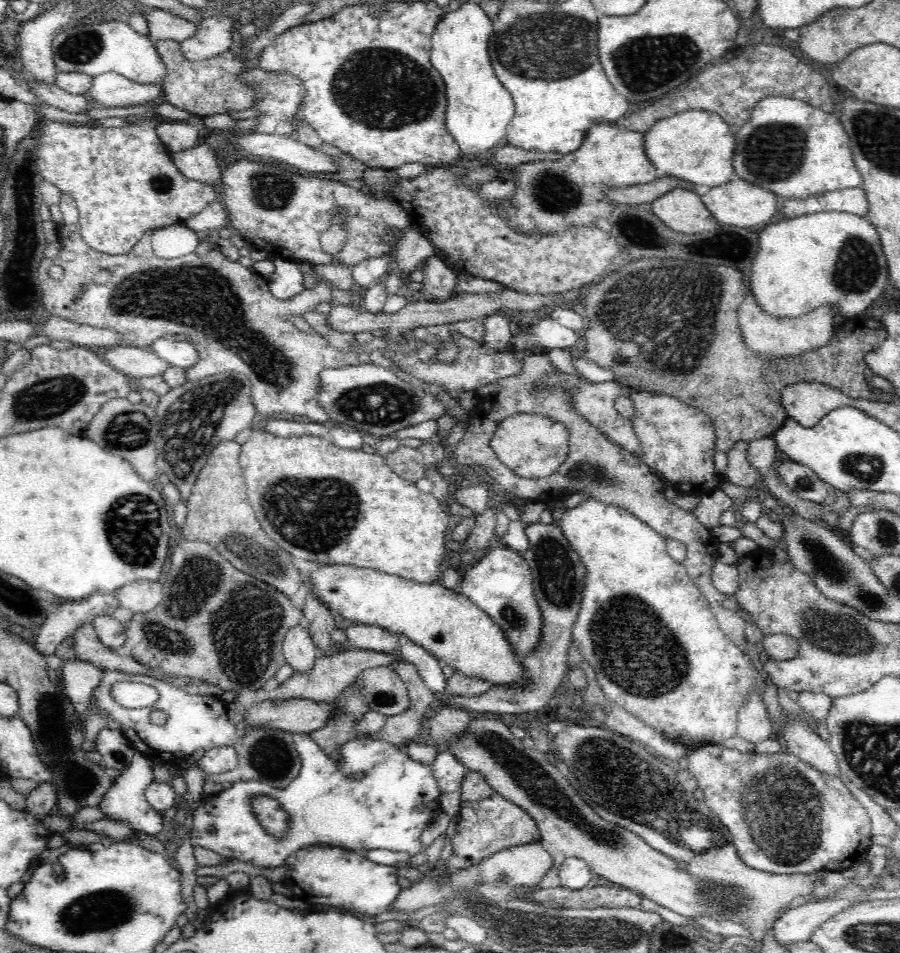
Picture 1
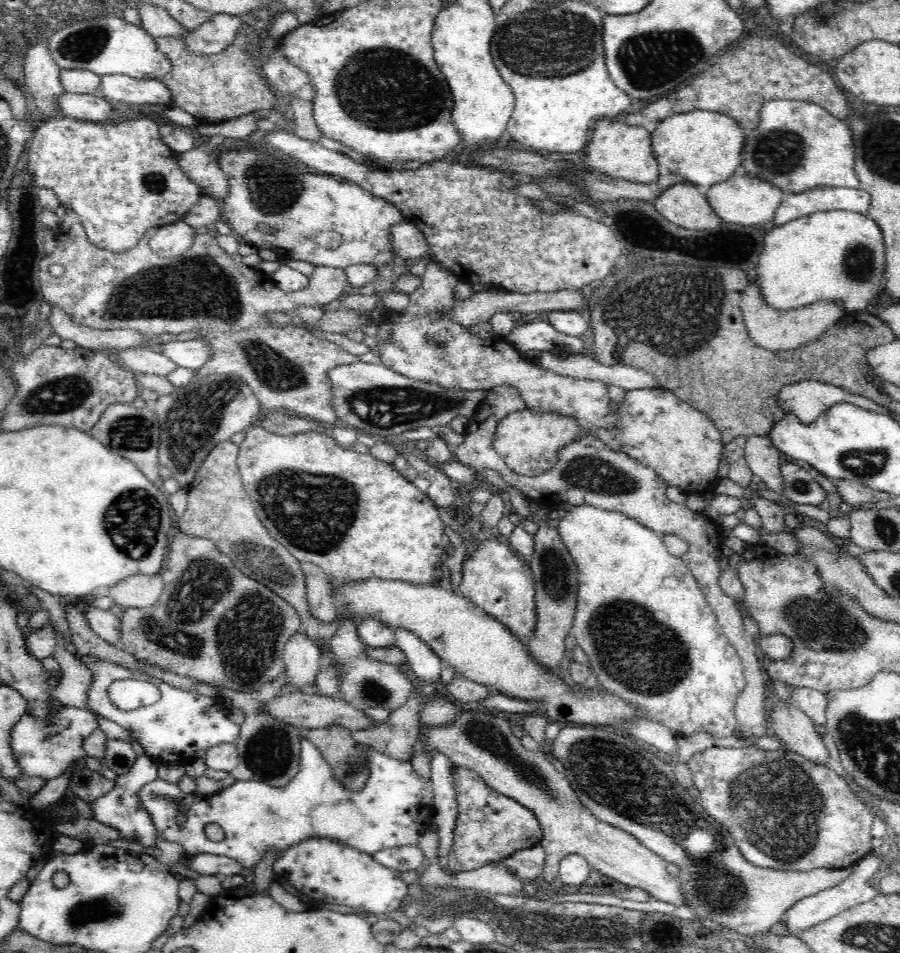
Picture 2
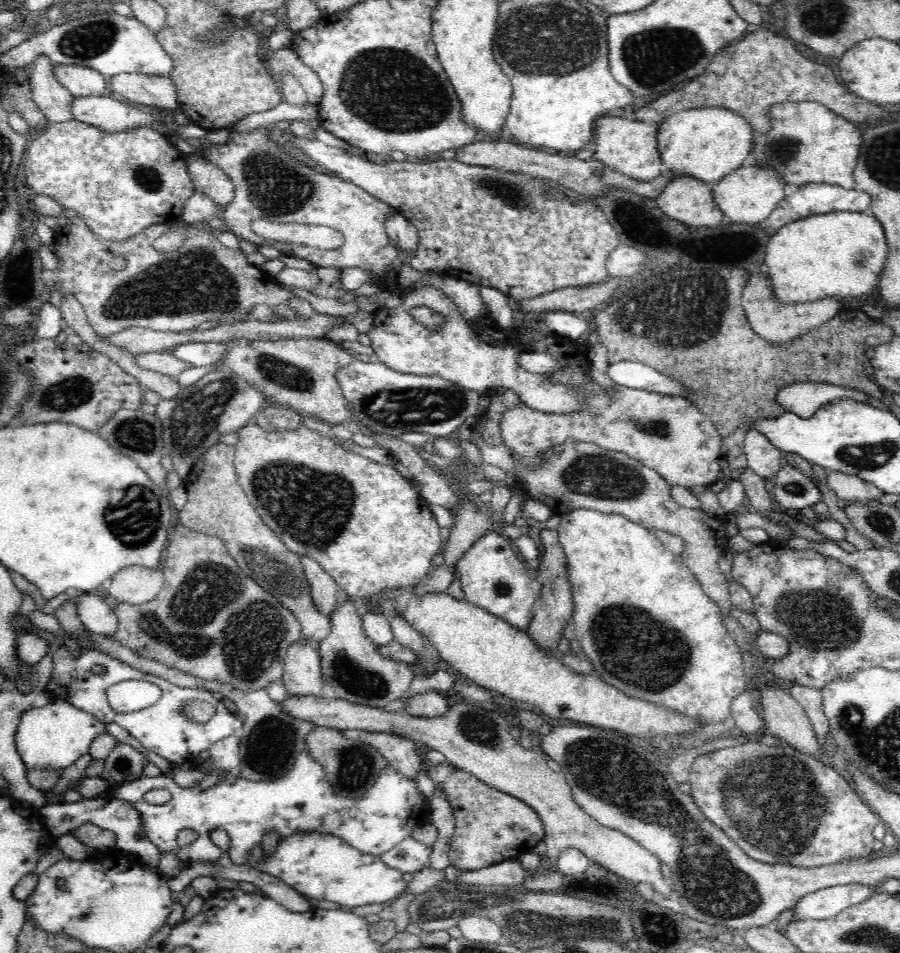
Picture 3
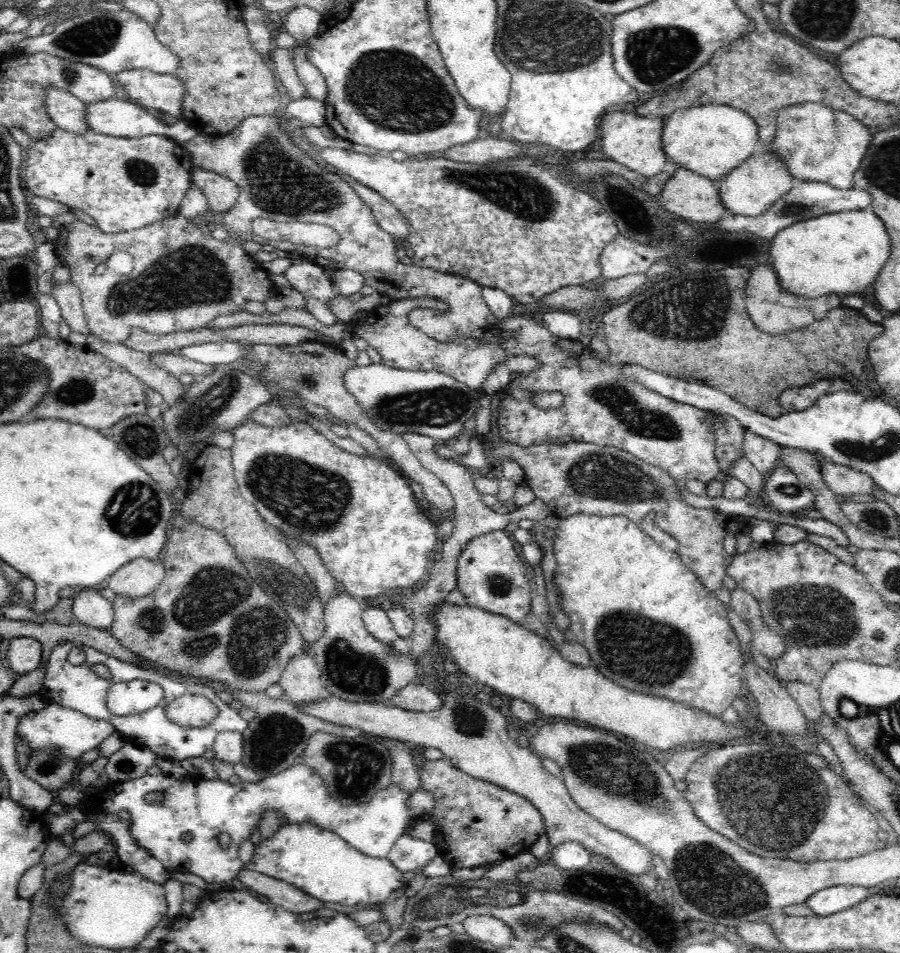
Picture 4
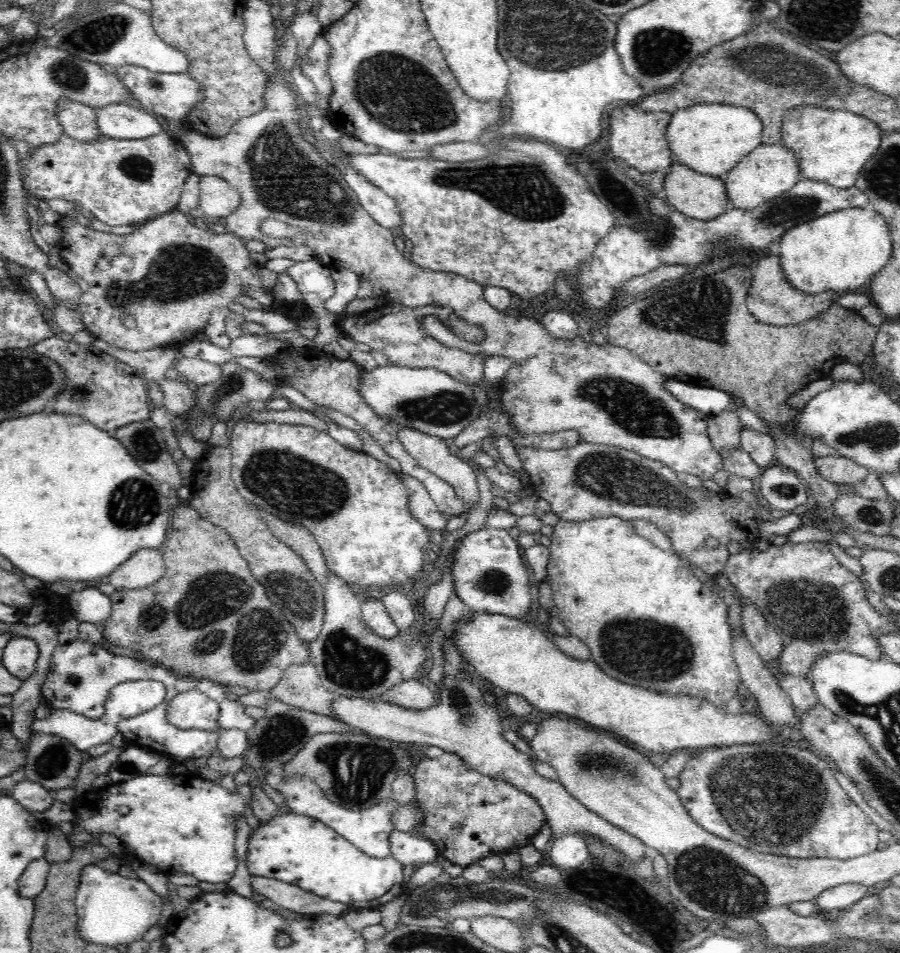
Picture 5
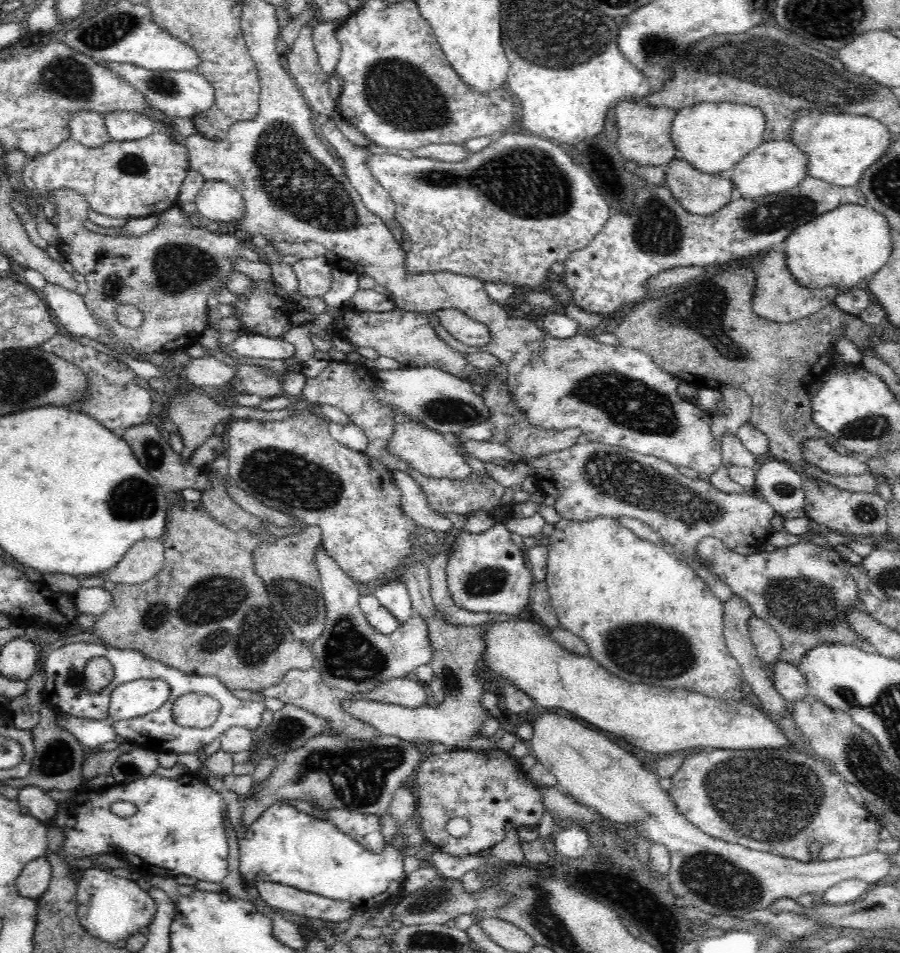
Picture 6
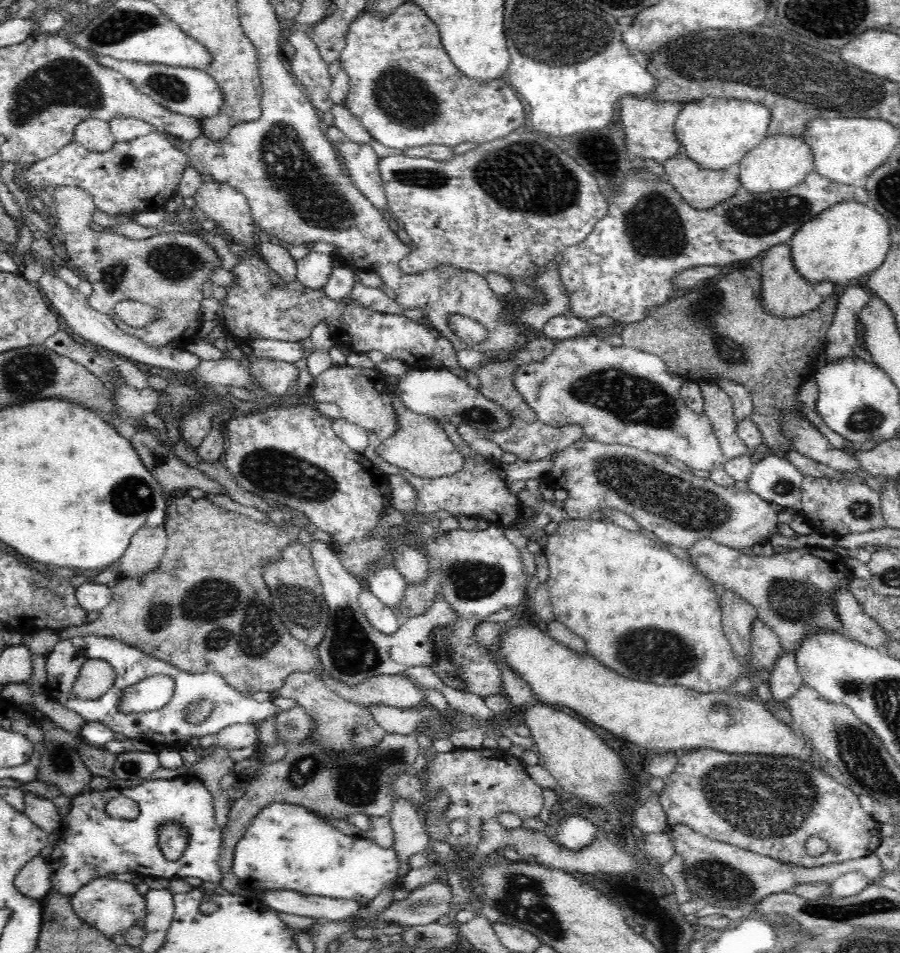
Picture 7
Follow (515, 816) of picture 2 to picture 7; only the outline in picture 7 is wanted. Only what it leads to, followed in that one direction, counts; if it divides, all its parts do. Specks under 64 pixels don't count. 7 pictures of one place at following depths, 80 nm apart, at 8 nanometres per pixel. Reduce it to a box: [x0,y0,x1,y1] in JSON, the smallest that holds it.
[420,748,544,849]

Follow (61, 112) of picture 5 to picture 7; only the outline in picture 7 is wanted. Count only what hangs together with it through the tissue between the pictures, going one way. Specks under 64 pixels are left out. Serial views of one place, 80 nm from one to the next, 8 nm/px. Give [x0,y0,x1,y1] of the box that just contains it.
[74,118,117,152]

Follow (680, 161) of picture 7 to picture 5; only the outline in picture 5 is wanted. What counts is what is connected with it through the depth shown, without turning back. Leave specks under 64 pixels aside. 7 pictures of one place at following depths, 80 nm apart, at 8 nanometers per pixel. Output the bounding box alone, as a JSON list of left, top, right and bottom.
[663,161,731,220]

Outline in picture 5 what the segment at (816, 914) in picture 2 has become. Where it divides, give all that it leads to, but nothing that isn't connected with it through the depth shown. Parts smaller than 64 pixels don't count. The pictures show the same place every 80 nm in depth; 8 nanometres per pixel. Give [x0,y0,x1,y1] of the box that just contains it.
[813,884,871,915]

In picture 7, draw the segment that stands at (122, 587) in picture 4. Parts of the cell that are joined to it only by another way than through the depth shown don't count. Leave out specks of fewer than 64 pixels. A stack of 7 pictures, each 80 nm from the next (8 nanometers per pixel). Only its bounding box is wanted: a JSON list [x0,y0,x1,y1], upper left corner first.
[118,525,167,579]

